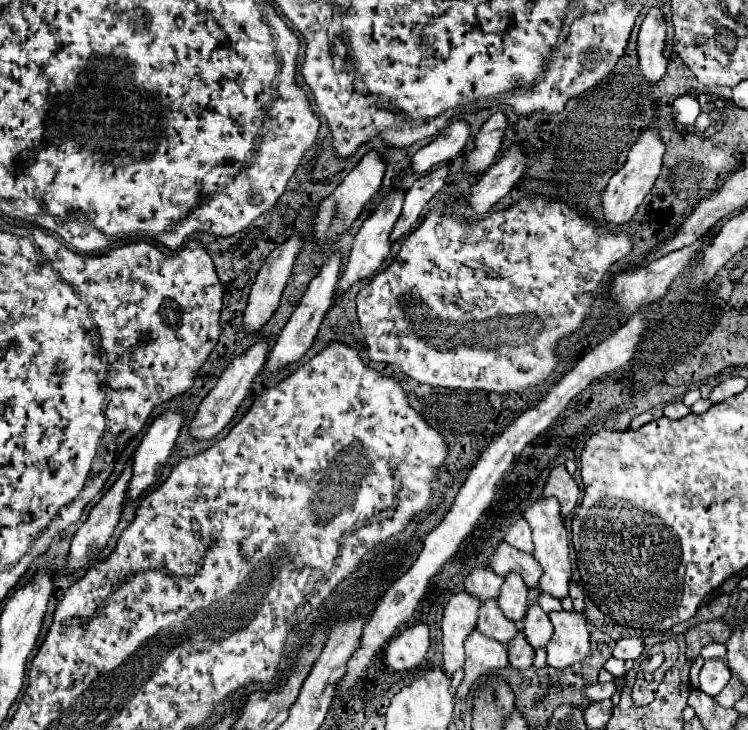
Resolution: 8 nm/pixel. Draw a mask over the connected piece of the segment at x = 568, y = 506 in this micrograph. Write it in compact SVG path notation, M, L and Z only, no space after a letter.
M558 466L552 470L546 488L544 488L544 496L554 496L558 498L560 506L562 506L562 516L566 518L568 514L572 514L572 510L578 504L578 484L574 482L574 478L566 472L564 466Z

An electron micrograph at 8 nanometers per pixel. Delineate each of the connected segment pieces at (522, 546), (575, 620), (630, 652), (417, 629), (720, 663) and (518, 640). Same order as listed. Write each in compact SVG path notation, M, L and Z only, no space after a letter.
M522 518L508 528L508 534L506 534L504 540L506 540L510 546L518 548L518 550L524 550L524 552L530 552L530 554L532 554L532 550L534 550L532 538L530 538L530 526L528 526L528 522L524 522Z
M550 612L554 638L548 644L548 666L568 668L590 654L588 622L580 612Z
M620 638L616 642L616 648L612 656L620 660L636 660L644 652L644 640L642 638Z
M416 624L404 628L396 638L390 640L386 648L386 662L396 672L406 672L418 668L430 650L430 628L426 624Z
M706 660L704 668L700 670L700 690L716 696L730 680L730 670L724 660Z
M522 632L508 644L508 660L510 660L510 666L516 670L528 670L532 666L534 648L526 642Z

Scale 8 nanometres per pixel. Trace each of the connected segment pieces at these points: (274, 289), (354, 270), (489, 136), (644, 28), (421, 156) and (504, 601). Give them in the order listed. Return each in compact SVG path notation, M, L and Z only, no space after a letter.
M292 234L284 244L276 246L270 256L266 258L264 266L260 268L258 276L256 276L256 282L252 284L252 292L250 292L250 298L248 298L248 306L244 310L244 326L248 332L254 332L254 330L260 330L268 318L272 316L272 312L278 308L278 302L280 302L280 296L282 296L282 290L294 270L294 264L296 264L296 256L298 252L302 250L304 246L304 240L300 234Z
M394 190L390 192L388 196L384 196L384 200L378 204L378 208L364 220L362 228L358 230L358 234L354 236L354 244L352 244L352 252L350 252L350 258L348 258L348 264L346 264L346 270L342 272L340 276L340 282L336 284L336 290L348 290L352 284L356 284L358 280L364 280L368 278L370 274L374 274L380 264L384 262L384 258L390 254L390 248L392 248L392 240L390 240L390 234L392 234L392 228L398 220L398 214L402 212L402 204L404 204L404 190Z
M496 112L484 122L480 132L476 134L476 148L466 158L468 172L484 172L488 166L494 164L494 160L500 154L506 130L508 130L508 116L504 112Z
M650 8L638 32L640 70L648 82L658 82L666 74L666 20L660 8Z
M454 120L436 140L420 148L412 158L414 172L428 172L438 164L446 164L460 154L472 136L472 126L466 120Z
M508 574L498 596L498 606L512 622L522 622L528 610L528 588L520 574Z

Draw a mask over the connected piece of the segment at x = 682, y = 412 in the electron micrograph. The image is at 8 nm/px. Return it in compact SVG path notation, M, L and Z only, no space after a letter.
M672 402L672 404L664 406L664 416L668 416L670 420L680 420L680 418L684 418L690 412L692 410L684 402Z

